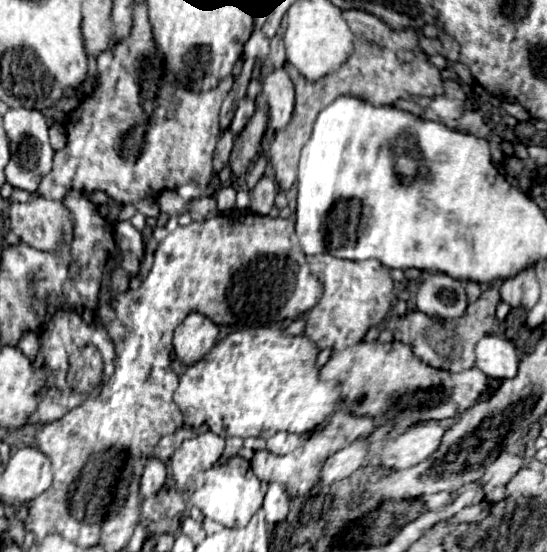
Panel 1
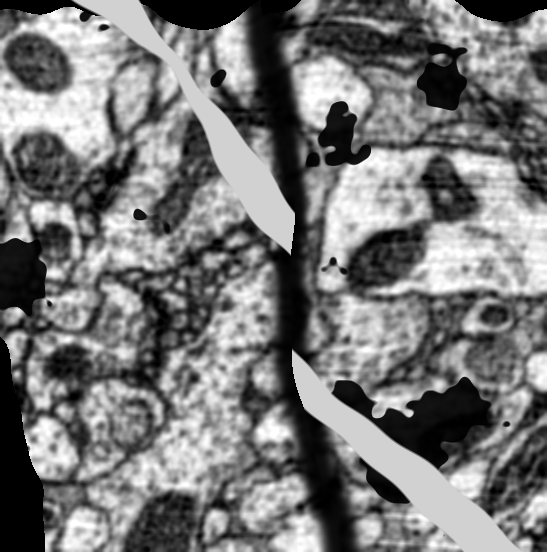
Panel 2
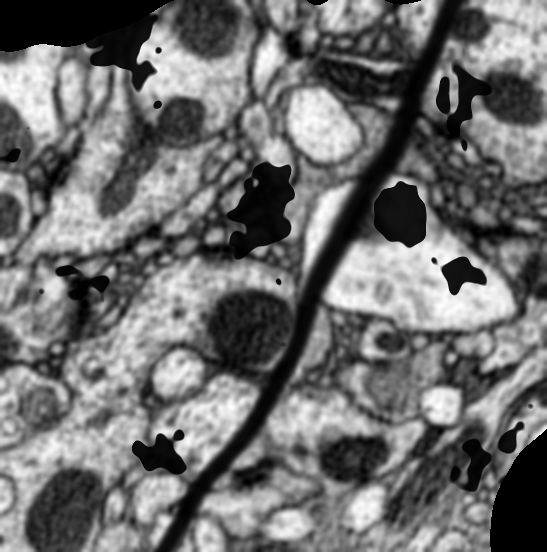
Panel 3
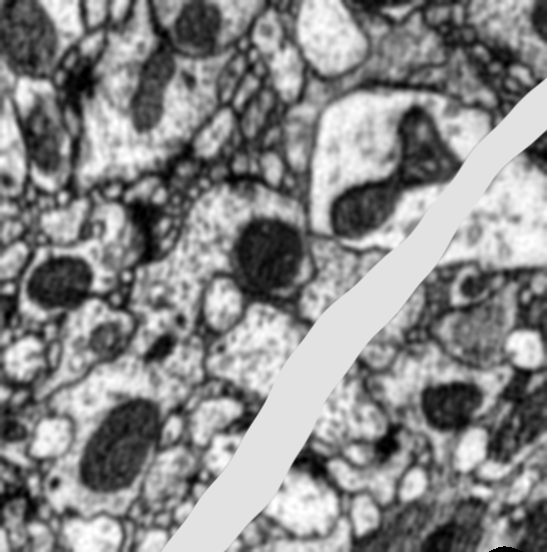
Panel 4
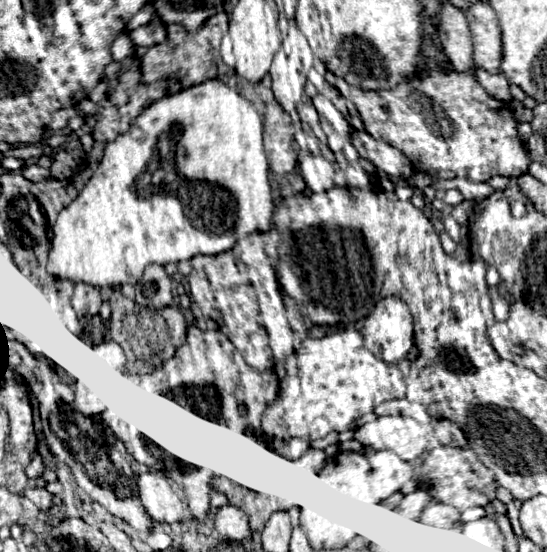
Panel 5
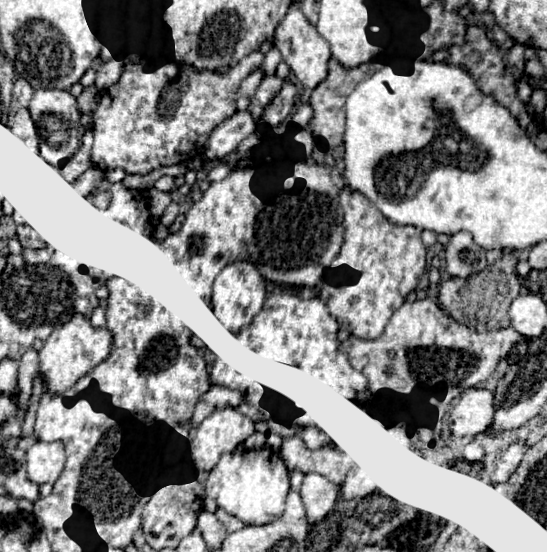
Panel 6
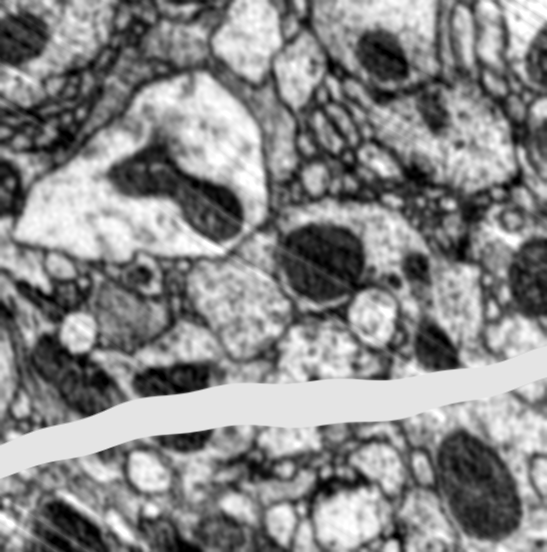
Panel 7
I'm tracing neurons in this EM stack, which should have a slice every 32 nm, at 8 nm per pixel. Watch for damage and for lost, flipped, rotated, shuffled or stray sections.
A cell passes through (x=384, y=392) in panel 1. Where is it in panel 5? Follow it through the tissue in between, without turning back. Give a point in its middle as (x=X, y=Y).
(x=210, y=389)

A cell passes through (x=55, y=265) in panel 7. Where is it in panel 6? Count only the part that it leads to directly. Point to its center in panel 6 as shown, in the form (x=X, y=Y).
(x=545, y=255)

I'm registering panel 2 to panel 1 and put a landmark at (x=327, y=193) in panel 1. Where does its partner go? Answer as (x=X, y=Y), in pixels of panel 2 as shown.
(x=363, y=232)

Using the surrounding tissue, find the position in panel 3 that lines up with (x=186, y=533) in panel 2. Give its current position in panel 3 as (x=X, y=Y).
(x=89, y=513)

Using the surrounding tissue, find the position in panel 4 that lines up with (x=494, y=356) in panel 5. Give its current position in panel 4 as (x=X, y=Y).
(x=126, y=344)

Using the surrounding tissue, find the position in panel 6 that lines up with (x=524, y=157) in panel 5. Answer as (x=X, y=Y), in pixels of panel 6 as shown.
(x=91, y=149)

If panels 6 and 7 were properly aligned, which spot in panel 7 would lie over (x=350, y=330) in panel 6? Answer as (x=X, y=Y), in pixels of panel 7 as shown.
(x=261, y=351)

